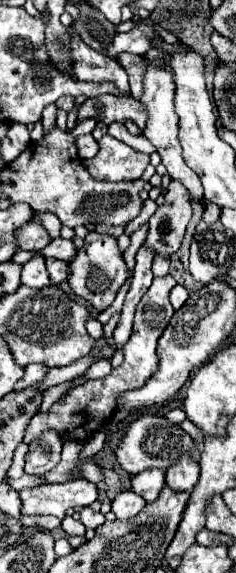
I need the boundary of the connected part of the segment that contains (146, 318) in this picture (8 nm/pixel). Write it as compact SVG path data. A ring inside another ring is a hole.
M170 274L152 280L152 286L148 288L148 292L142 296L142 300L136 306L134 332L132 332L132 338L128 340L128 344L124 344L124 348L122 348L122 352L124 352L122 366L112 370L106 378L98 378L98 380L86 382L84 386L78 386L78 388L70 390L56 404L52 404L48 414L42 416L42 412L38 412L26 428L26 436L24 436L26 444L30 444L34 438L38 438L44 430L50 430L50 428L54 428L62 436L62 440L80 440L80 442L84 442L88 438L88 434L96 432L102 426L102 420L108 420L114 414L116 400L122 392L140 388L156 372L156 368L158 368L156 342L162 336L168 320L174 314L174 308L168 300L168 294L174 286L176 286L176 280Z

